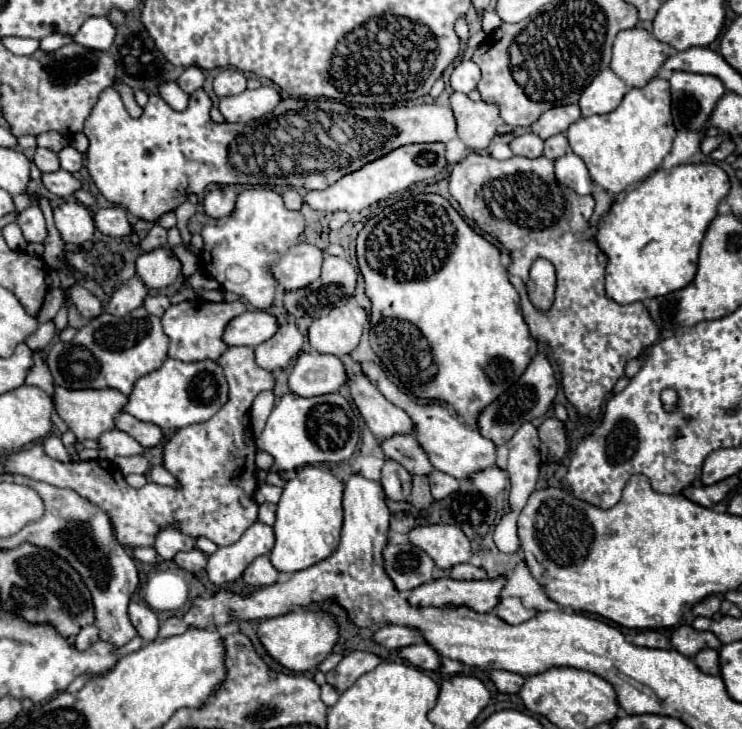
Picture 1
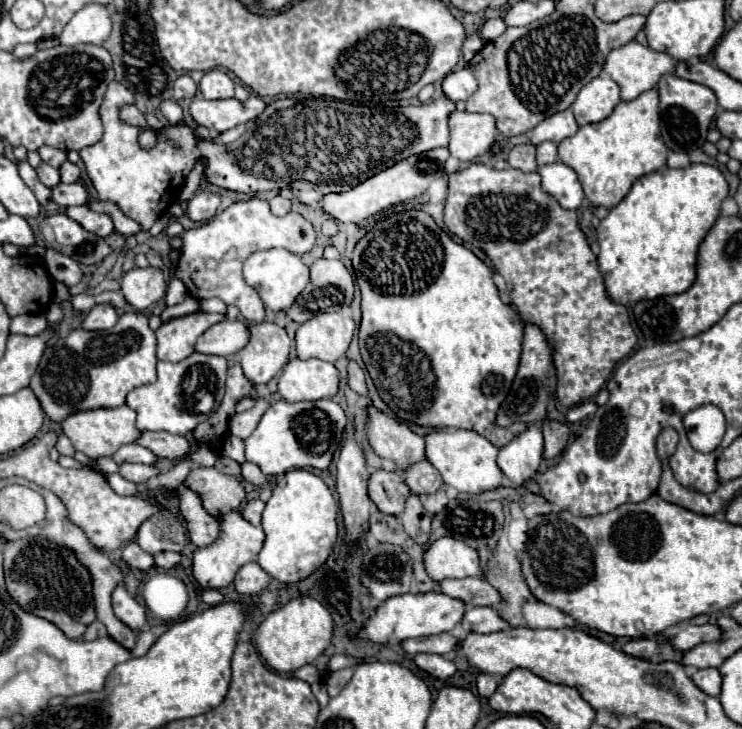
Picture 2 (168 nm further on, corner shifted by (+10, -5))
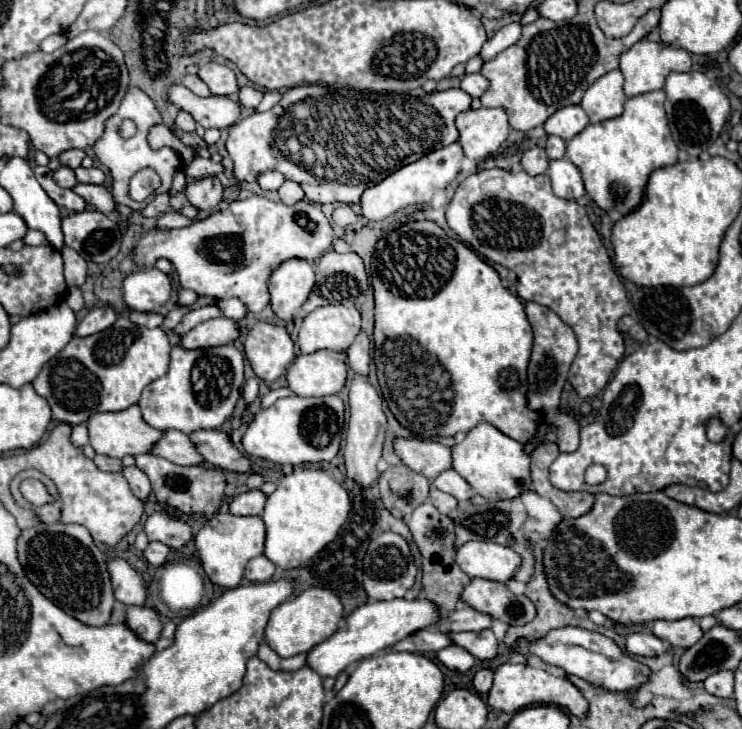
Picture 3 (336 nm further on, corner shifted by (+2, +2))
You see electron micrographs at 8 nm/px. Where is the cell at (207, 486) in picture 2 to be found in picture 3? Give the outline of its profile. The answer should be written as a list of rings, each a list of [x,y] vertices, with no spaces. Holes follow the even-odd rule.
[[[140,454],[136,456],[136,466],[150,478],[152,490],[158,498],[158,502],[168,504],[182,514],[204,514],[212,516],[218,512],[218,508],[224,502],[224,490],[226,490],[226,476],[224,470],[214,466],[178,466],[172,464],[166,458],[158,458],[152,454]]]

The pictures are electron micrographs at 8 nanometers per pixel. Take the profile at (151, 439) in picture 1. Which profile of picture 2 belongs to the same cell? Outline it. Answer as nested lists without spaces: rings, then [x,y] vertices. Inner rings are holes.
[[[144,431],[136,443],[148,447],[152,453],[156,453],[158,457],[166,457],[166,459],[184,459],[192,451],[192,443],[186,437],[172,435],[166,431],[158,431],[158,433]]]

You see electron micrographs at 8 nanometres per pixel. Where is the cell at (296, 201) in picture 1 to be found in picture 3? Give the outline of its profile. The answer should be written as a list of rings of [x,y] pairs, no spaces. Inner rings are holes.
[[[286,180],[286,182],[278,188],[278,196],[280,196],[280,200],[282,200],[286,206],[294,206],[296,202],[300,202],[300,200],[304,198],[304,192],[302,192],[300,184]]]

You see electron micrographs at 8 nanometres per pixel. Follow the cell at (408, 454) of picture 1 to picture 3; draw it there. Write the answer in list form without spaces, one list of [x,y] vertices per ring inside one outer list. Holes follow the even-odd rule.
[[[452,468],[448,472],[440,472],[440,476],[432,480],[432,484],[442,492],[452,494],[456,500],[468,500],[474,496],[474,490],[470,488],[470,484]]]

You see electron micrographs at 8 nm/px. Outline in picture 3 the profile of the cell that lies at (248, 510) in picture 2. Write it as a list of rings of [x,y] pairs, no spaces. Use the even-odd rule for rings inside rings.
[[[250,490],[240,496],[236,496],[230,502],[230,514],[236,516],[260,516],[266,504],[266,494],[262,490]]]

